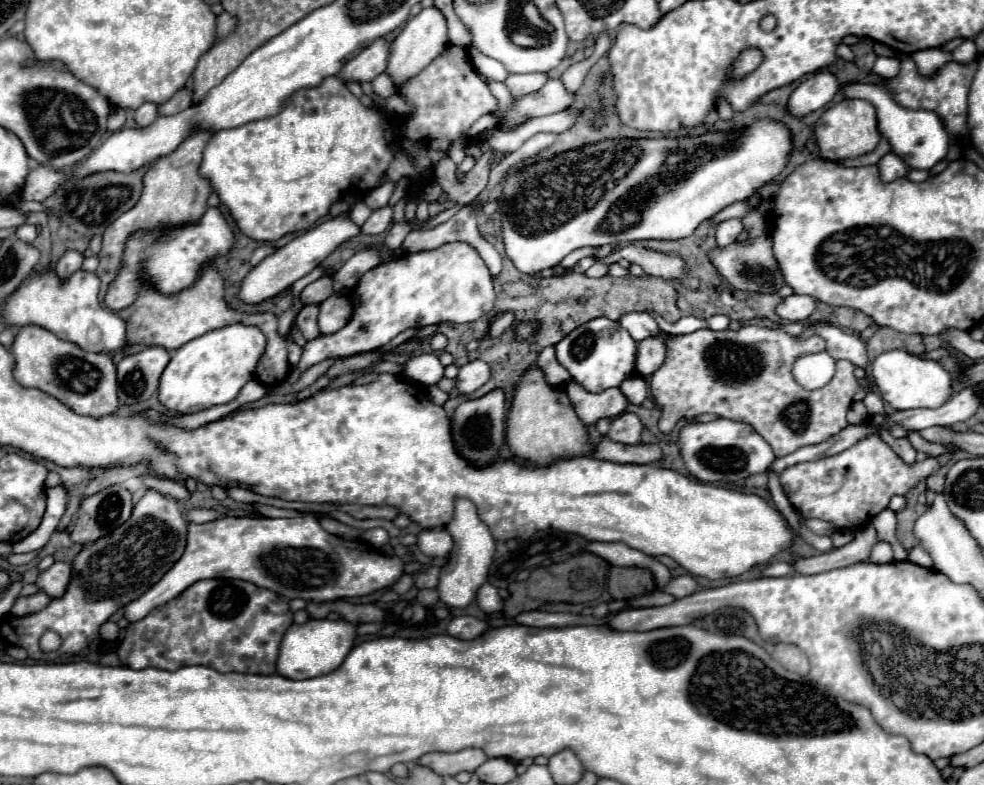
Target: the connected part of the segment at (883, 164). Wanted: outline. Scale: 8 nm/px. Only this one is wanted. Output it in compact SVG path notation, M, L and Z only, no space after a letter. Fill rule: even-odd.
M893 153L883 155L883 157L879 159L877 167L879 167L879 177L881 177L883 183L901 179L901 177L905 177L905 173L907 173L905 163L901 163L901 159L897 159L897 155L893 155Z

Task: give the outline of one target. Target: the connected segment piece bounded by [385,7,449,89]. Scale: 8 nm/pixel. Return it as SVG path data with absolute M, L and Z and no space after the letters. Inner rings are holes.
M435 7L423 9L417 17L409 19L407 25L393 37L393 41L389 45L389 59L387 59L385 73L391 77L393 85L399 89L403 83L407 83L411 77L415 77L421 69L425 69L435 57L439 57L447 49L447 45L449 45L449 39L447 39L445 17Z

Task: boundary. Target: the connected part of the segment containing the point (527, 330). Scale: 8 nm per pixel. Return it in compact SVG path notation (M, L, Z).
M523 321L515 327L515 341L529 339L539 329L539 321Z

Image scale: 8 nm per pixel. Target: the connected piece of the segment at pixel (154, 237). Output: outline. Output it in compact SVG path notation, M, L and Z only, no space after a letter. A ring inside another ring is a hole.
M209 207L195 223L133 231L125 241L121 267L109 285L105 305L113 311L121 311L129 307L137 299L139 291L147 285L155 287L163 295L175 295L189 289L197 281L199 271L219 255L227 255L233 245L235 233L217 207Z

